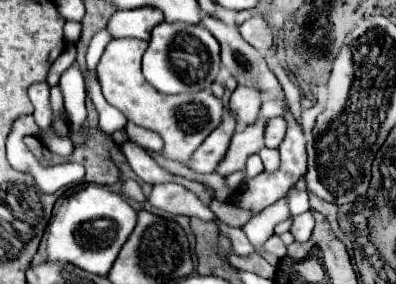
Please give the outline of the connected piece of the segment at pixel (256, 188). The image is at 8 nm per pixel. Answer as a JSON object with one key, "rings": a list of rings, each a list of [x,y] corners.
{"rings":[[[287,111],[283,113],[283,119],[287,121],[287,133],[285,133],[285,139],[283,143],[279,145],[279,155],[281,155],[281,165],[277,171],[273,173],[259,173],[257,177],[249,179],[245,177],[239,185],[239,189],[235,191],[235,195],[231,197],[231,203],[239,209],[245,209],[245,211],[253,211],[253,213],[259,213],[263,211],[265,207],[269,207],[271,203],[275,203],[277,199],[281,199],[305,173],[307,173],[307,153],[305,153],[305,135],[303,135],[303,129],[299,125],[299,121]]]}

